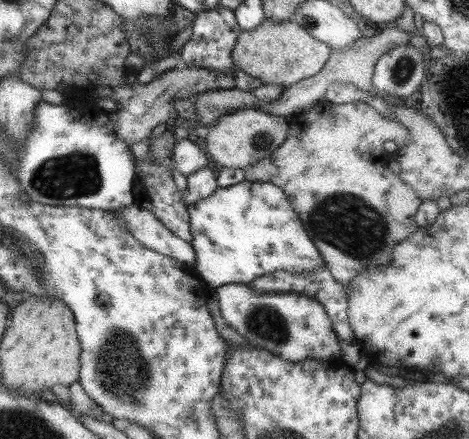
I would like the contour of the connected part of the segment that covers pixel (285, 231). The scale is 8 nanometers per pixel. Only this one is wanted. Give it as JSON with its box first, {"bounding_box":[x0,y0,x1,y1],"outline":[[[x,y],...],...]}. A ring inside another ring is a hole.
{"bounding_box":[186,181,323,290],"outline":[[[242,181],[226,188],[216,187],[208,196],[186,206],[189,214],[191,247],[195,257],[192,270],[212,290],[230,283],[249,283],[264,273],[296,271],[309,273],[323,264],[316,247],[302,226],[286,195],[273,184],[262,181]]]}

